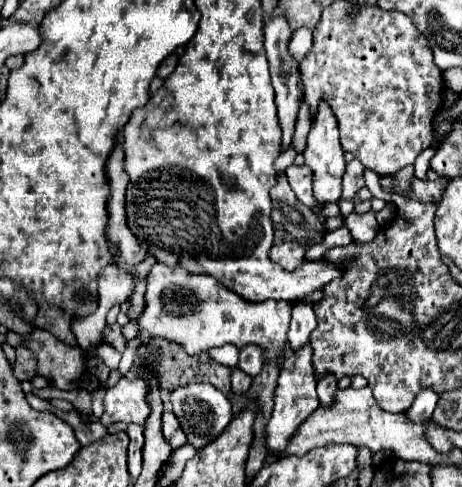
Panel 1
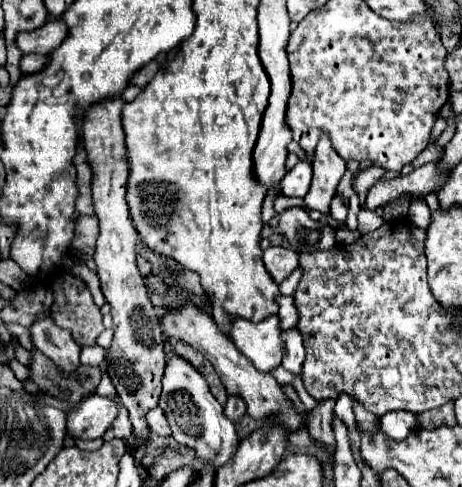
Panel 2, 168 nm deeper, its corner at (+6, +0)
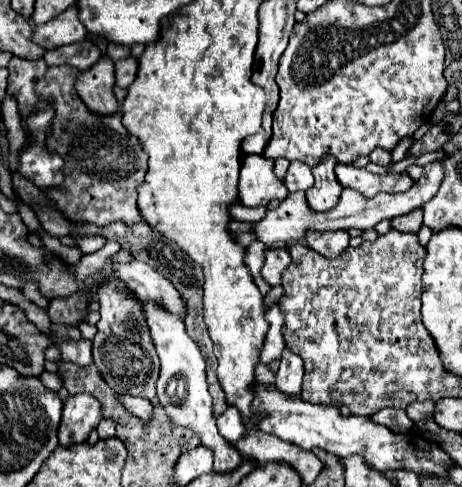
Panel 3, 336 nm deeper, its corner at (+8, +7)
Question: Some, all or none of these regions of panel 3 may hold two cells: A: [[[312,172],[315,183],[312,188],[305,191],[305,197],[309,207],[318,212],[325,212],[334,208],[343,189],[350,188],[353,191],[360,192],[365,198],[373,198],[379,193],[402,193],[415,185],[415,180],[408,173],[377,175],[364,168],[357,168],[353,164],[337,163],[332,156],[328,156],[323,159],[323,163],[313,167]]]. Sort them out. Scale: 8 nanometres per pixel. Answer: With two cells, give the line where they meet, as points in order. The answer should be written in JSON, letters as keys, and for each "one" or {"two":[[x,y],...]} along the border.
{"A":{"two":[[336,162],[334,173],[337,181],[343,188]]}}

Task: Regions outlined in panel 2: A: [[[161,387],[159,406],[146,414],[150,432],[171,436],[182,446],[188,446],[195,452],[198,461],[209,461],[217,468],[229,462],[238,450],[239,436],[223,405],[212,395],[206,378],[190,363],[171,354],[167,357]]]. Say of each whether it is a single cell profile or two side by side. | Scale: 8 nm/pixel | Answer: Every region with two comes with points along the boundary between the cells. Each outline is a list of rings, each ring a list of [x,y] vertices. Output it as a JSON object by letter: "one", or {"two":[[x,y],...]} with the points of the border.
{"A":{"two":[[159,406],[167,421],[171,435]]}}

